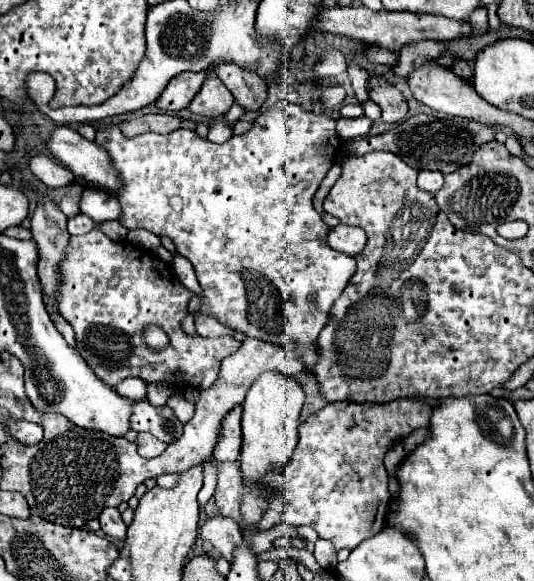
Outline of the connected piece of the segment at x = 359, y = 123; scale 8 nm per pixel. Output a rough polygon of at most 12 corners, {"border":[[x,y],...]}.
{"border":[[337,119],[337,133],[343,141],[365,135],[371,119]]}

